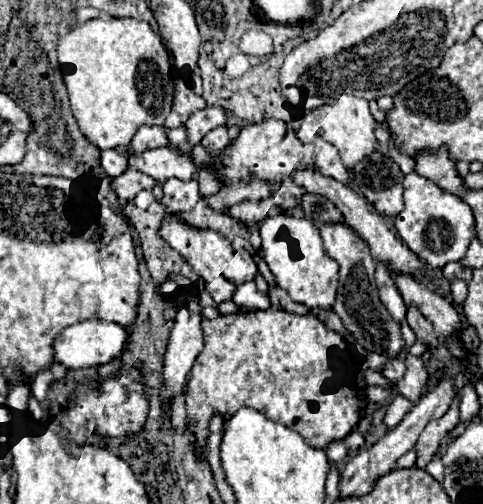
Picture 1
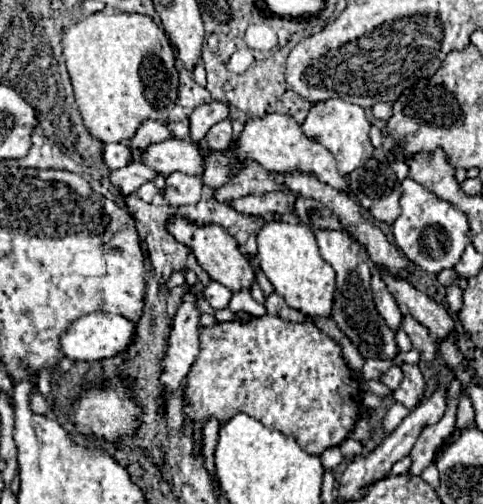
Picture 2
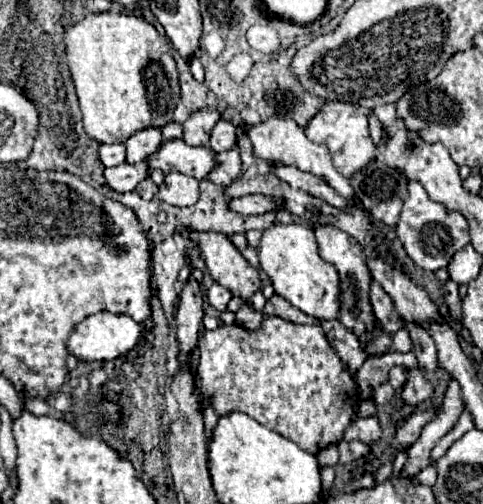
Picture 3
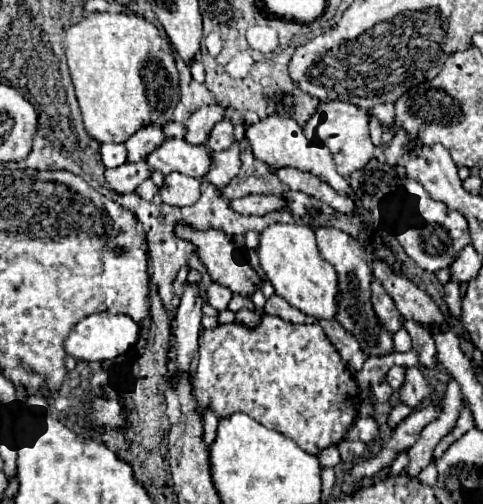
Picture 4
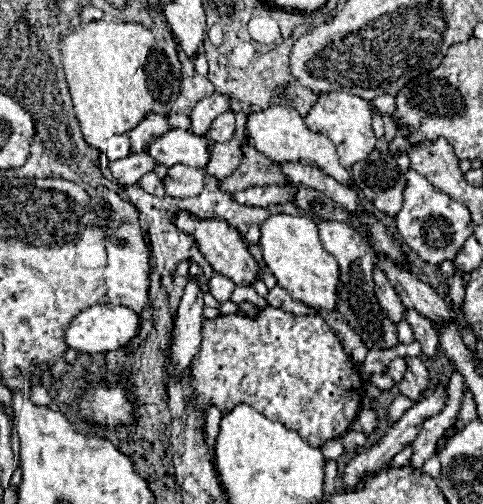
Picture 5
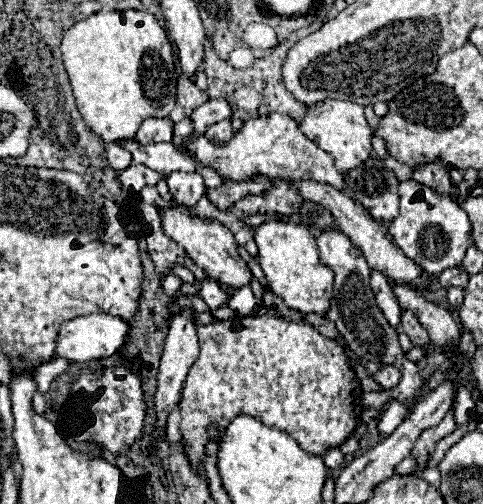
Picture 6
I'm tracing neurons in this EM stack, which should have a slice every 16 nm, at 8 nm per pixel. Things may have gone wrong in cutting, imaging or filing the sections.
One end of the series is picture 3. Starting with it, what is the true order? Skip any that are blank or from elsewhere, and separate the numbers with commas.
3, 4, 5, 2, 1, 6

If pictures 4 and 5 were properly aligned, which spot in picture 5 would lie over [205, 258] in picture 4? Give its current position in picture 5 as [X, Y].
[207, 250]

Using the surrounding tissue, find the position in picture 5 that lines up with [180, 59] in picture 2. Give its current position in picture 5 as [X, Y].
[182, 51]

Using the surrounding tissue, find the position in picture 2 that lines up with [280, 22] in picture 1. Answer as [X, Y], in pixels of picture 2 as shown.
[284, 15]

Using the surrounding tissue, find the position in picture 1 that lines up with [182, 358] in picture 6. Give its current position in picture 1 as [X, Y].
[186, 351]

